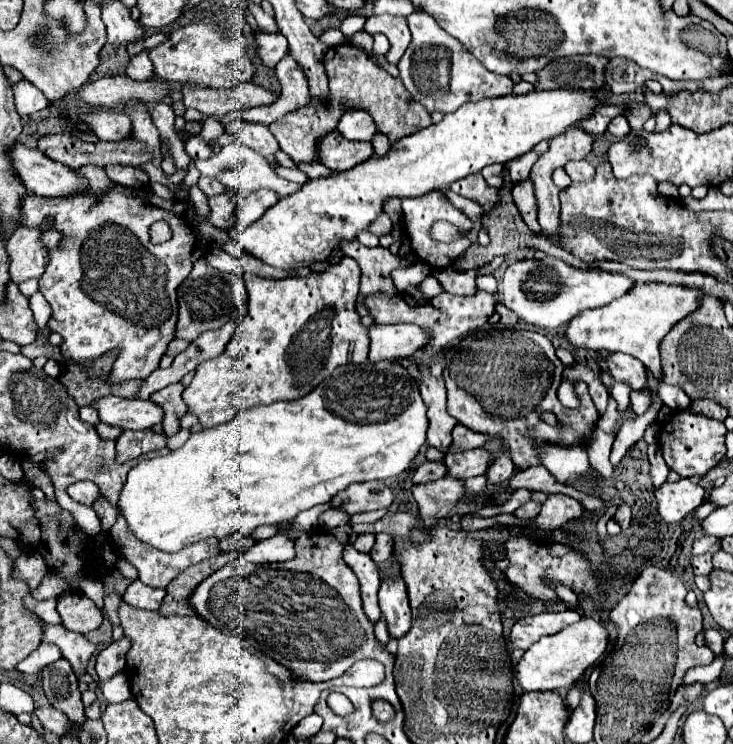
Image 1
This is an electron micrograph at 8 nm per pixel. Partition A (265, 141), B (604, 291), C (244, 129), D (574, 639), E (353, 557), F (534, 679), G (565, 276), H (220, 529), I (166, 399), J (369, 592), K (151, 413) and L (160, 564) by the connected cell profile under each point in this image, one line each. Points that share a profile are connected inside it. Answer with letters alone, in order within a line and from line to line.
A C
B G
D F
E J
H
I
K
L

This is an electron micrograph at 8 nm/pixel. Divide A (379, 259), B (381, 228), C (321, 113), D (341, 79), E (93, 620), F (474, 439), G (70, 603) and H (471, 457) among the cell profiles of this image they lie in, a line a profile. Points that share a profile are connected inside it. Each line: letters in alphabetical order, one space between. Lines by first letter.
A
B
C D
E G
F
H

